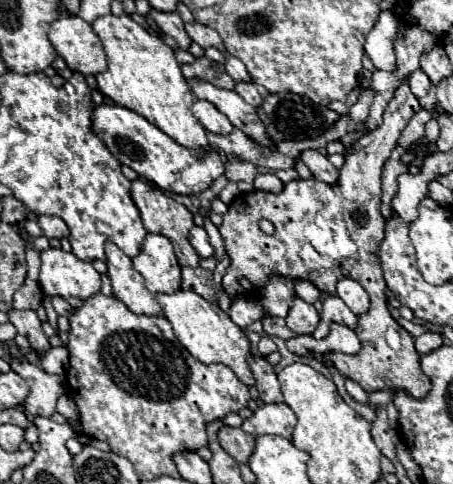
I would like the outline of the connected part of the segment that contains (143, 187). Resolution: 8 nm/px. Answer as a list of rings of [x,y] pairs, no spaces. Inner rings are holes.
[[[133,180],[133,186],[131,186],[131,198],[133,202],[137,204],[139,212],[141,212],[141,218],[143,218],[143,226],[147,232],[155,232],[155,234],[163,234],[171,240],[173,248],[175,248],[175,254],[177,254],[177,260],[181,266],[199,266],[199,256],[197,252],[193,250],[193,246],[189,244],[187,236],[189,236],[189,230],[193,228],[193,214],[183,206],[179,204],[177,200],[173,200],[171,196],[167,196],[161,188],[157,188],[153,182],[147,182],[147,180]]]

